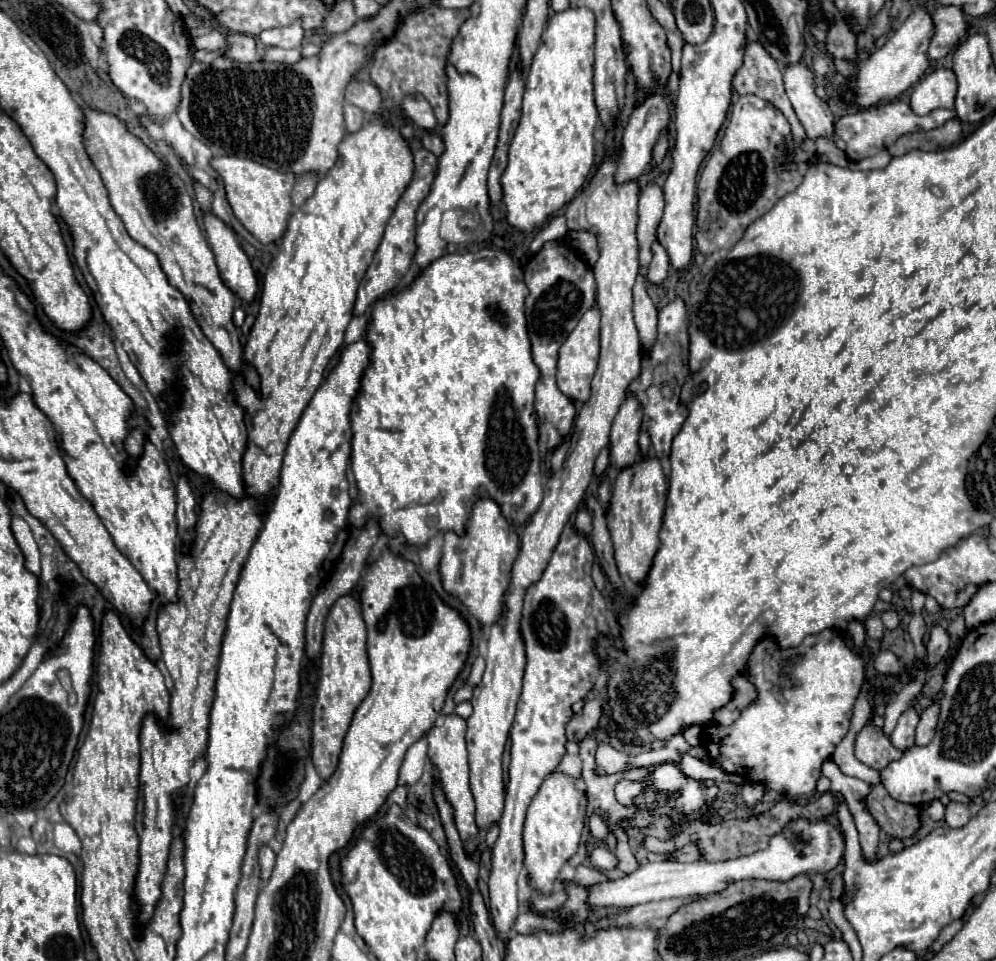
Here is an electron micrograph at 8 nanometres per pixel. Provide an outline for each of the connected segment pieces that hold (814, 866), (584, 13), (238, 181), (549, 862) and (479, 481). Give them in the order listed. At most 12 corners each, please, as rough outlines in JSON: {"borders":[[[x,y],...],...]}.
{"borders":[[[790,822],[726,862],[650,862],[588,886],[588,908],[706,896],[730,882],[832,870],[842,834]],[[588,8],[552,14],[500,178],[538,230],[581,191],[600,120]],[[212,158],[228,204],[262,244],[284,234],[296,176]],[[548,774],[528,806],[524,866],[552,894],[578,850],[586,796]],[[518,260],[376,302],[358,496],[408,546],[542,472]]]}

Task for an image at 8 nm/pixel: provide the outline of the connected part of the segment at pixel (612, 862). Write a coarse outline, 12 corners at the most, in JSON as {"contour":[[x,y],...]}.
{"contour":[[604,846],[588,854],[594,868],[604,872],[618,866],[618,858]]}

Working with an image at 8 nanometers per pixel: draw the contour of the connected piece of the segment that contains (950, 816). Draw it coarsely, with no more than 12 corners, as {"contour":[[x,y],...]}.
{"contour":[[950,802],[946,806],[946,824],[962,828],[972,818],[968,804]]}

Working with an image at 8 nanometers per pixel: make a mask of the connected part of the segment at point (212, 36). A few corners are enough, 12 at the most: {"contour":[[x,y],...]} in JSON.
{"contour":[[220,30],[194,38],[196,48],[218,50],[226,44]]}

